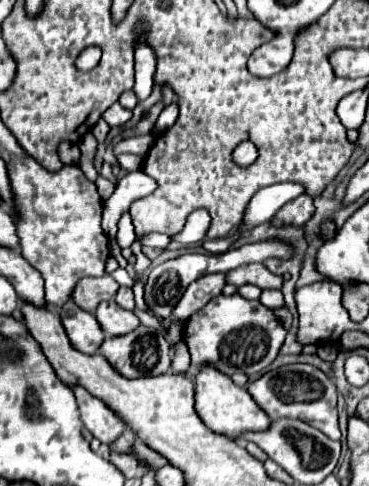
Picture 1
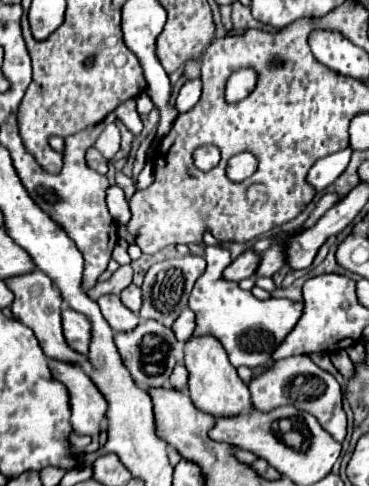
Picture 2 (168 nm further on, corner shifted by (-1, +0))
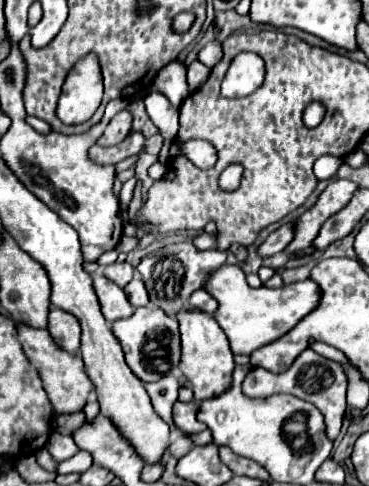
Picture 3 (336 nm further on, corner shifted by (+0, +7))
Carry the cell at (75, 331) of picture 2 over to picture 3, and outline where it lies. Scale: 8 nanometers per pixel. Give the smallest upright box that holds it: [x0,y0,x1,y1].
[47,308,81,352]

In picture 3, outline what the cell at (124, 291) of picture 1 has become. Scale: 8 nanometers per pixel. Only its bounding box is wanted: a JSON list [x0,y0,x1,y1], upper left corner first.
[125,278,149,308]

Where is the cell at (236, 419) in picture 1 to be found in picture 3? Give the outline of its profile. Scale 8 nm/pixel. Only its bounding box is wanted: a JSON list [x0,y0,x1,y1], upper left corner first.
[177,308,235,402]

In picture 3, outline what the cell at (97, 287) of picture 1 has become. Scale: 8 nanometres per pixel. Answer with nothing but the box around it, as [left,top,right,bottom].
[103,262,135,288]

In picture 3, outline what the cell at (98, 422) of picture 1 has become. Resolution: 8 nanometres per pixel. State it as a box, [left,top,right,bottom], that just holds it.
[13,322,93,412]

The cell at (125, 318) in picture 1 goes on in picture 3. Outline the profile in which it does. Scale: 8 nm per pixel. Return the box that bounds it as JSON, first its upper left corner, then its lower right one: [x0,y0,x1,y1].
[91,272,135,322]

